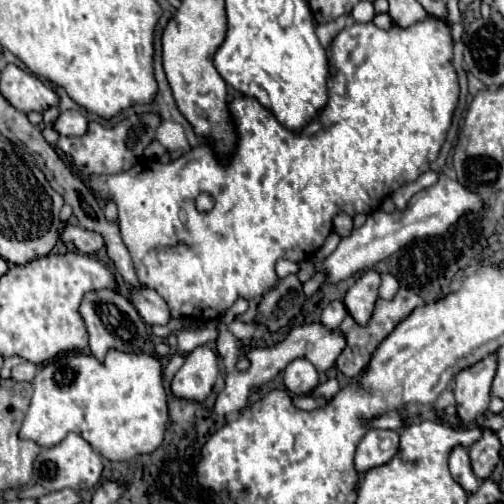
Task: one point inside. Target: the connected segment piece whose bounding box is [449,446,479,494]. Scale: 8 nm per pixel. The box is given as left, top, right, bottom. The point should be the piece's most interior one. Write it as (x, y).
(459, 464)

